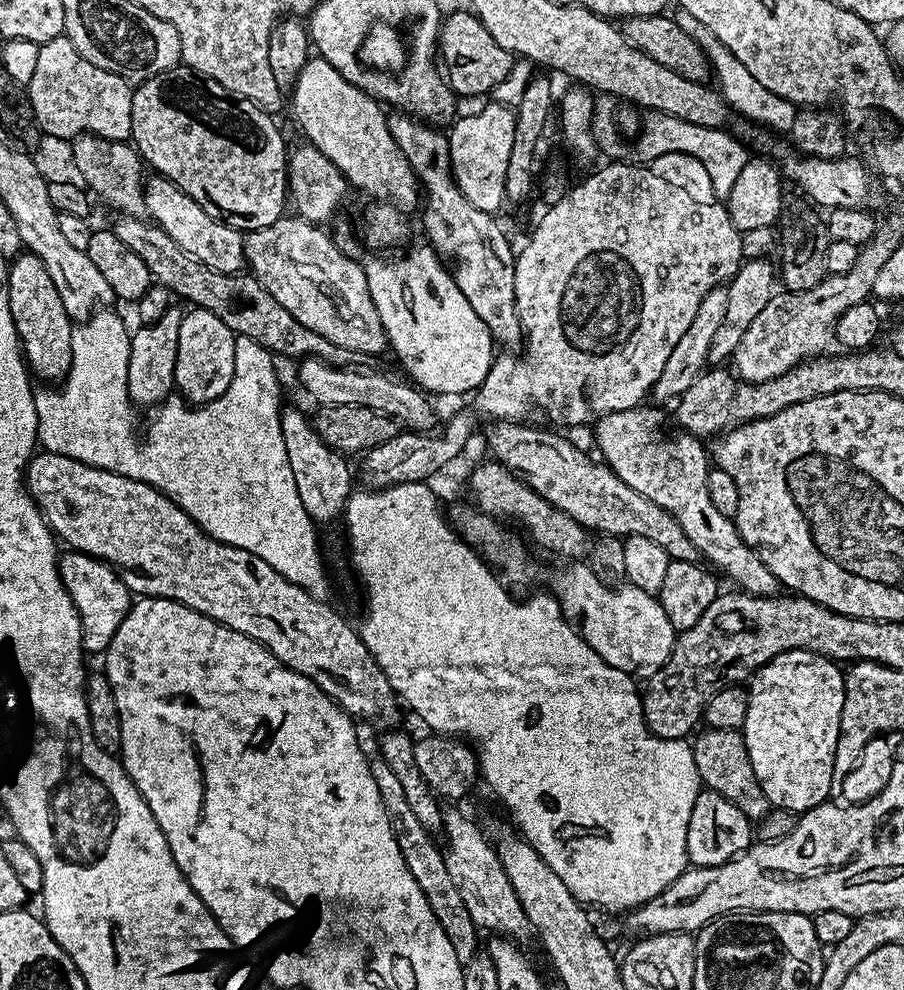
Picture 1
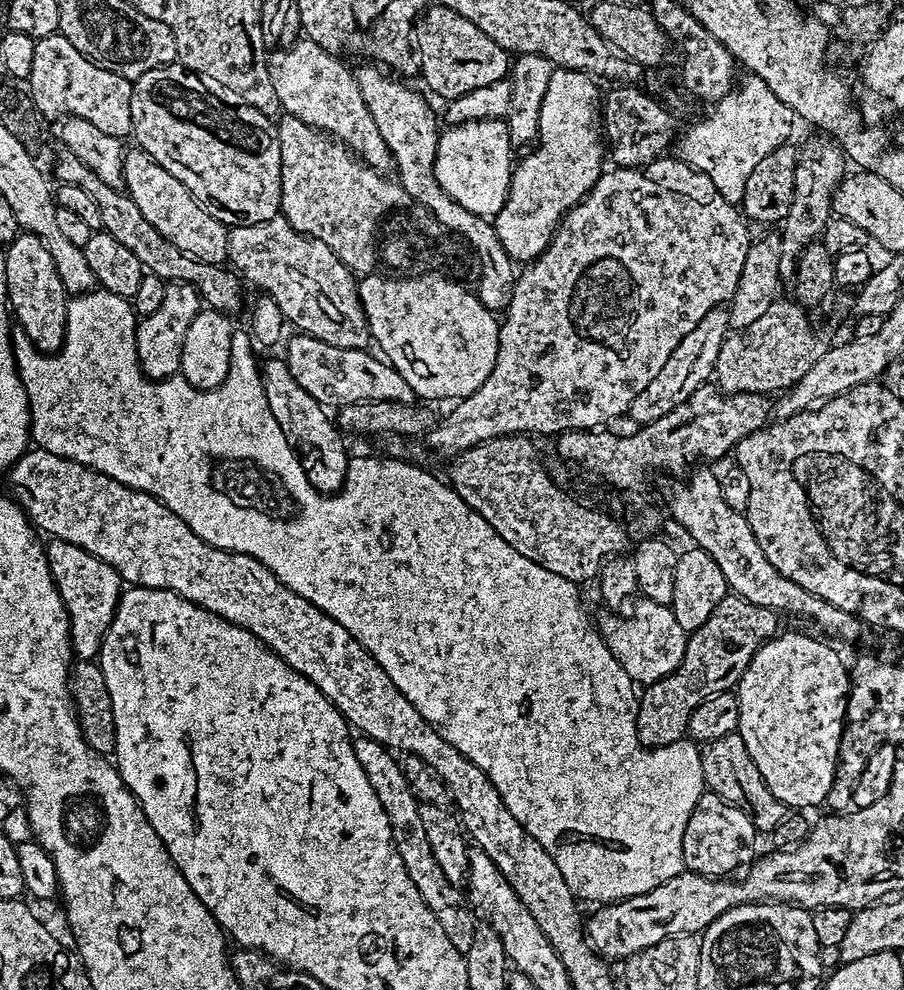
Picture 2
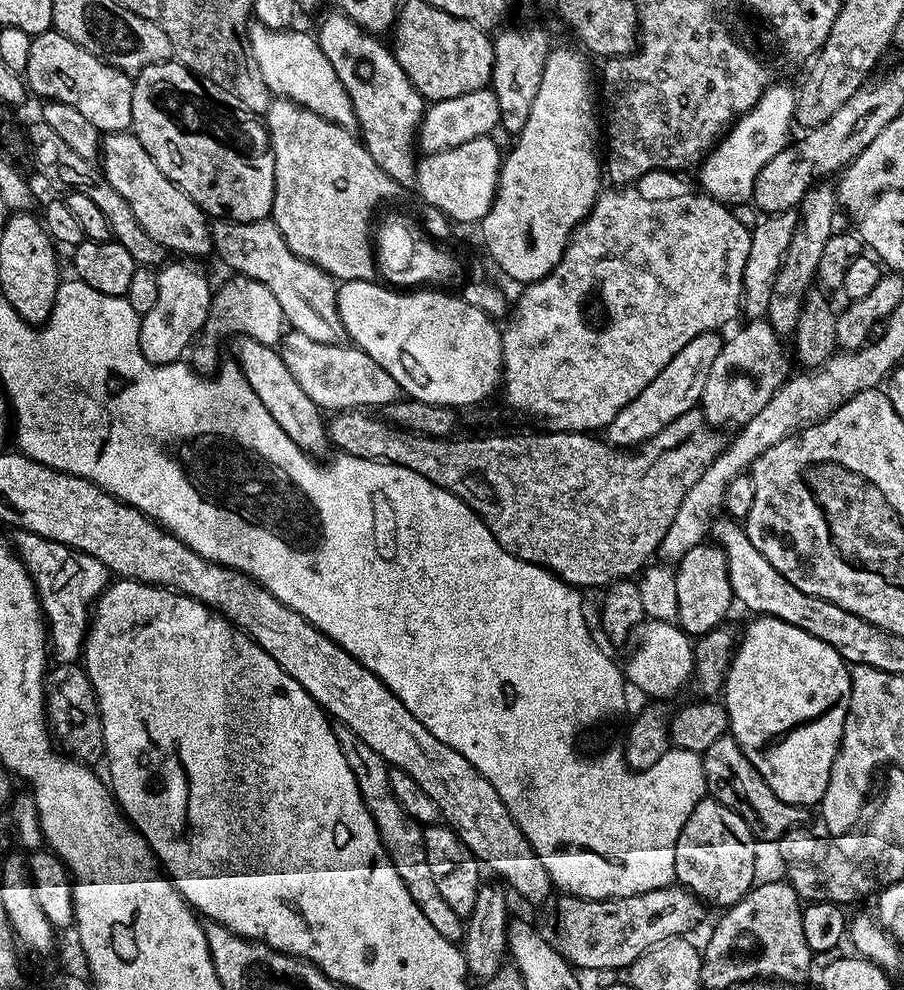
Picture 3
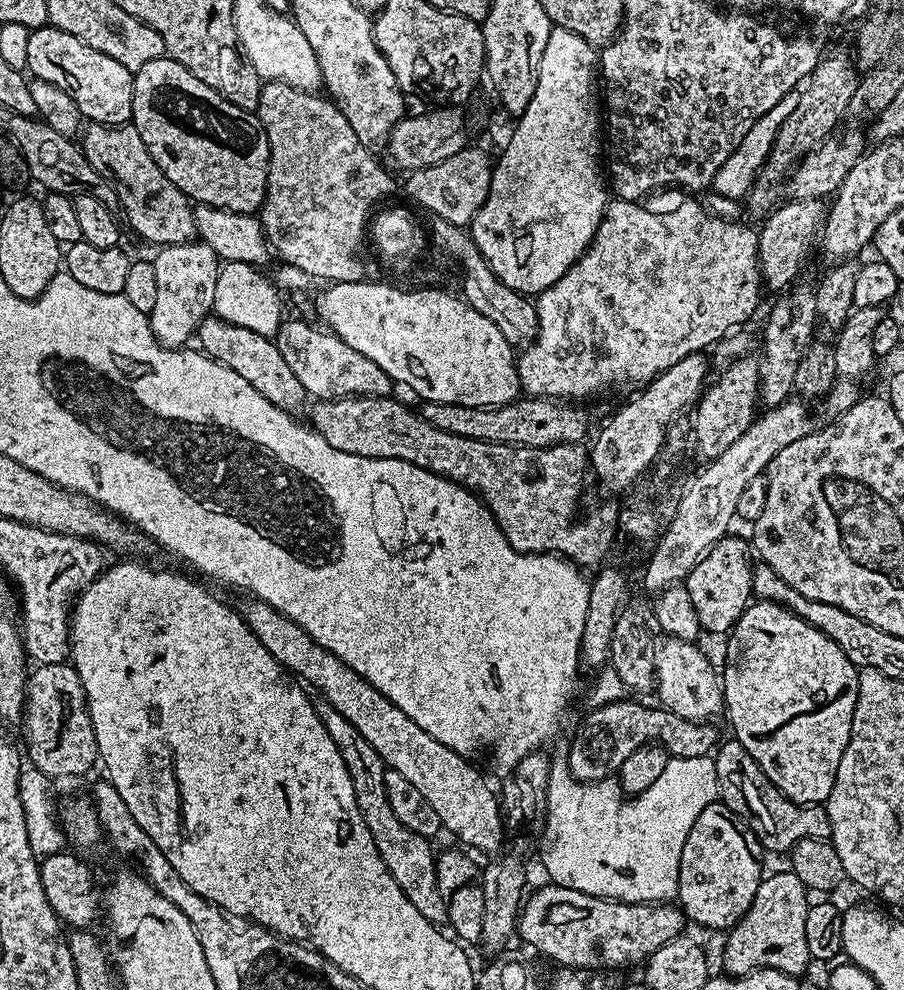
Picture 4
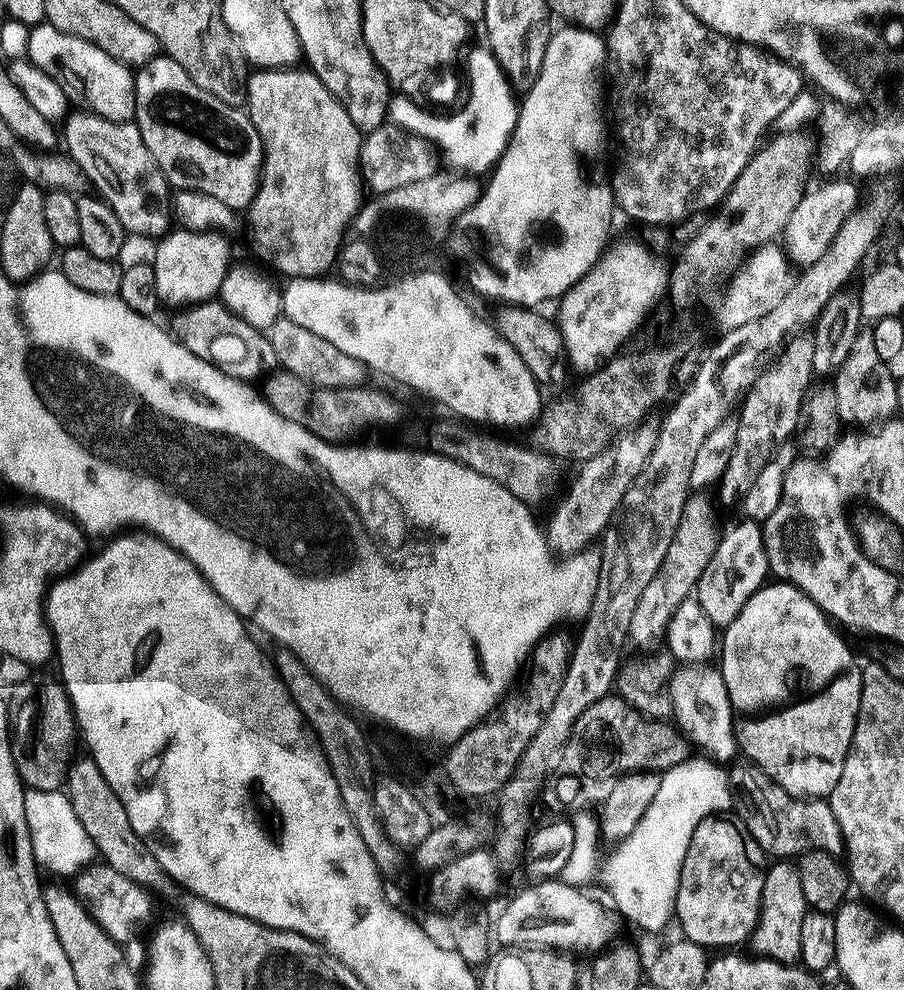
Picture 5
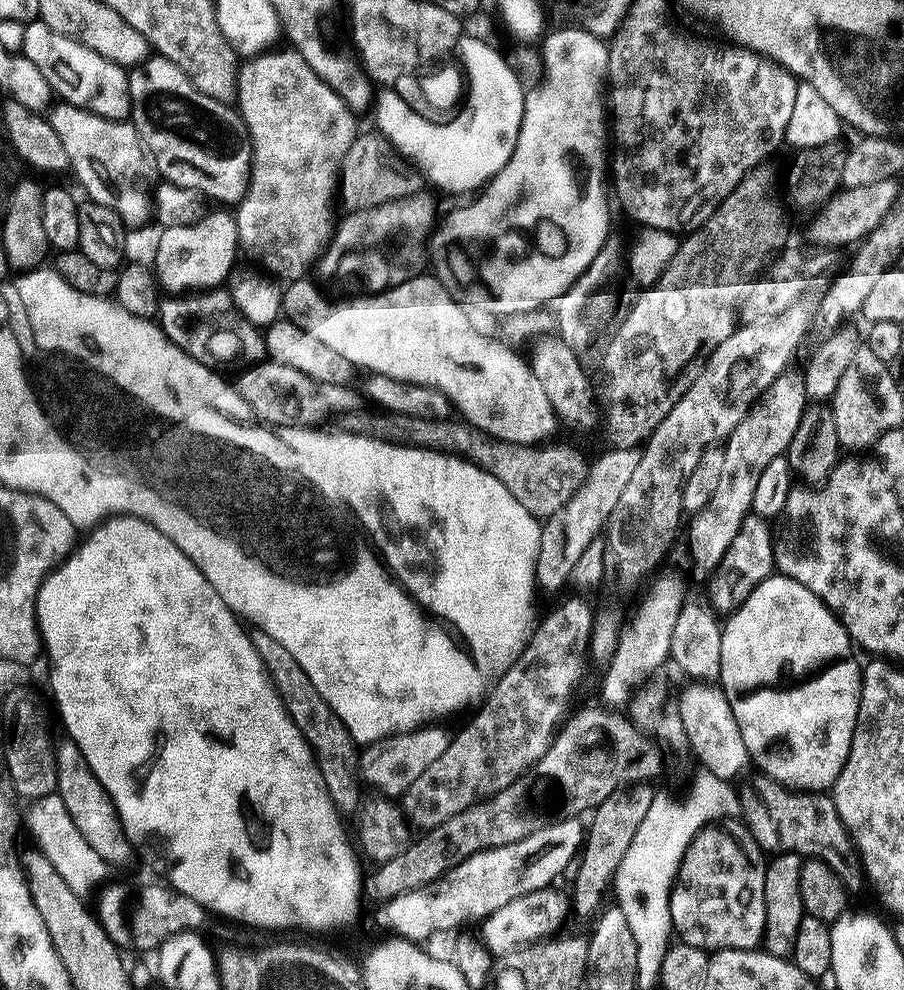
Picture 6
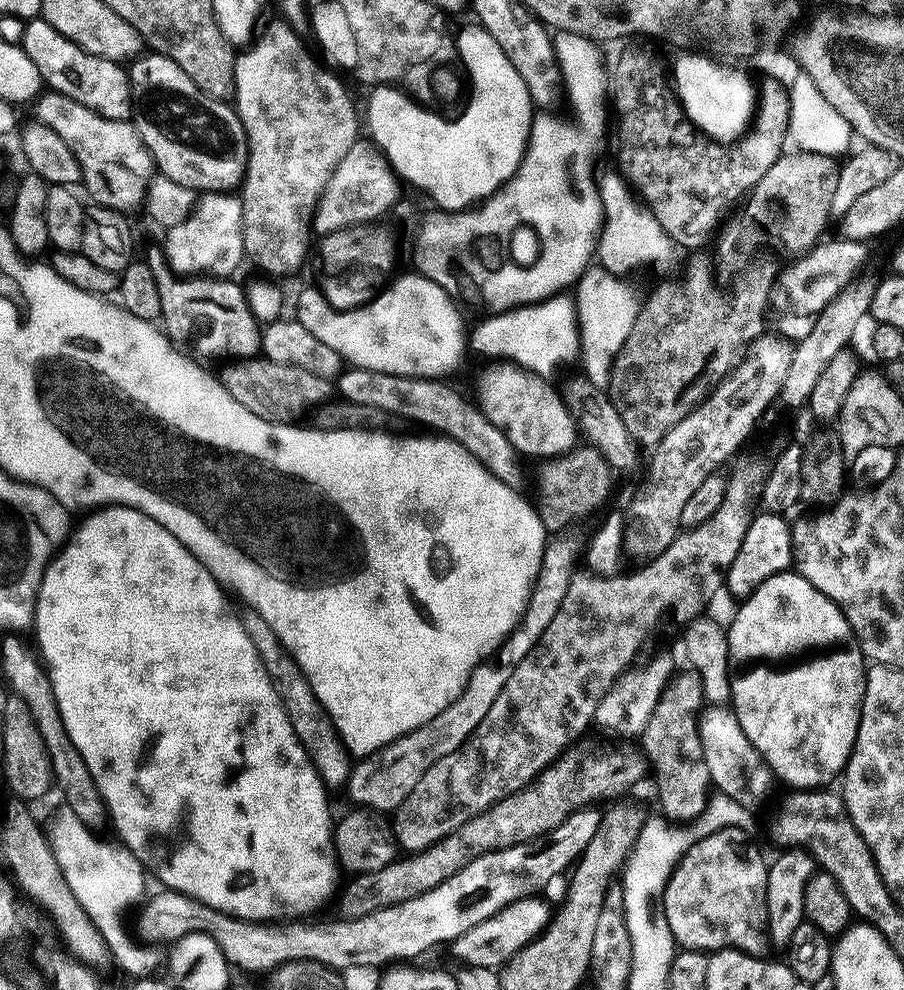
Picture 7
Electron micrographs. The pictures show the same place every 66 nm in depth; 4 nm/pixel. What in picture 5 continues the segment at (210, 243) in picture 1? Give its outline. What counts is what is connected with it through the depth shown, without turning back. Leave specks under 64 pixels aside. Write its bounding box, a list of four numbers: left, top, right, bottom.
[62,110,174,238]

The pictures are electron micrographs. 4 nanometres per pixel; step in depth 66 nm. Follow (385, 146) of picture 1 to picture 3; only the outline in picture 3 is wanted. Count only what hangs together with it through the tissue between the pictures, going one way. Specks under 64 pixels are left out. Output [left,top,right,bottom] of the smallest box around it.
[248,23,357,129]

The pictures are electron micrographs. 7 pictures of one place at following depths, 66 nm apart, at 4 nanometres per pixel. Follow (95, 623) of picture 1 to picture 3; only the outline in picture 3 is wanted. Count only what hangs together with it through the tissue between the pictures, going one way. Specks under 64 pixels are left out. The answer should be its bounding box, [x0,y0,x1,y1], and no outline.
[14,530,110,664]

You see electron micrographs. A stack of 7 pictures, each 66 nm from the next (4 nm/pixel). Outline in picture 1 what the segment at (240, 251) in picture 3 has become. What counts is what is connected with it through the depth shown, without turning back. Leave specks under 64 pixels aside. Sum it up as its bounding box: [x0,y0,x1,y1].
[244,214,389,358]

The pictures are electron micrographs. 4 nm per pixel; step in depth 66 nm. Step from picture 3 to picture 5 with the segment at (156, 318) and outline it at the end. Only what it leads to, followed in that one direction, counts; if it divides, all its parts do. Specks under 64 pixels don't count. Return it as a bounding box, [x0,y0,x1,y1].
[150,230,230,309]

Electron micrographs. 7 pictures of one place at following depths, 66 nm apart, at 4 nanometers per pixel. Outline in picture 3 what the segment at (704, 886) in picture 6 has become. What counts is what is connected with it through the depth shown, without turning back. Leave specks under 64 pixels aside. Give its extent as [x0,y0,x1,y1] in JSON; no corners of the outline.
[674,799,758,910]

